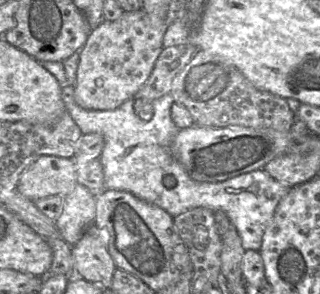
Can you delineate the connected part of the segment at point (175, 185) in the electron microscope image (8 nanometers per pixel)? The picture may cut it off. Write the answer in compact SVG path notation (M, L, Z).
M39 62L51 73L62 87L62 99L66 110L83 135L90 133L101 134L104 137L104 153L100 162L103 166L105 188L126 190L139 199L164 209L172 217L194 207L207 207L212 211L224 211L233 227L236 228L243 249L258 250L262 244L264 230L270 222L279 201L288 193L287 186L270 176L263 168L241 173L220 182L202 182L193 179L172 152L172 143L179 128L171 118L171 107L174 103L171 93L153 102L154 116L149 121L141 120L135 113L135 98L131 98L114 110L87 110L80 107L74 99L74 87L68 86L63 62Z

